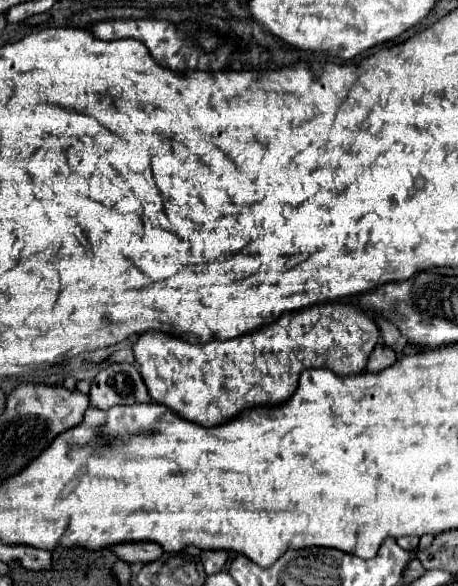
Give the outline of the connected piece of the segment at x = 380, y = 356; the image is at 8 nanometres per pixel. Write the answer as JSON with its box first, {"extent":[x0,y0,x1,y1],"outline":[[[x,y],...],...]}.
{"extent":[367,343,397,373],"outline":[[[377,343],[377,347],[373,349],[369,363],[367,363],[367,371],[369,373],[379,373],[387,367],[391,367],[397,361],[397,355],[385,345],[385,343]]]}

